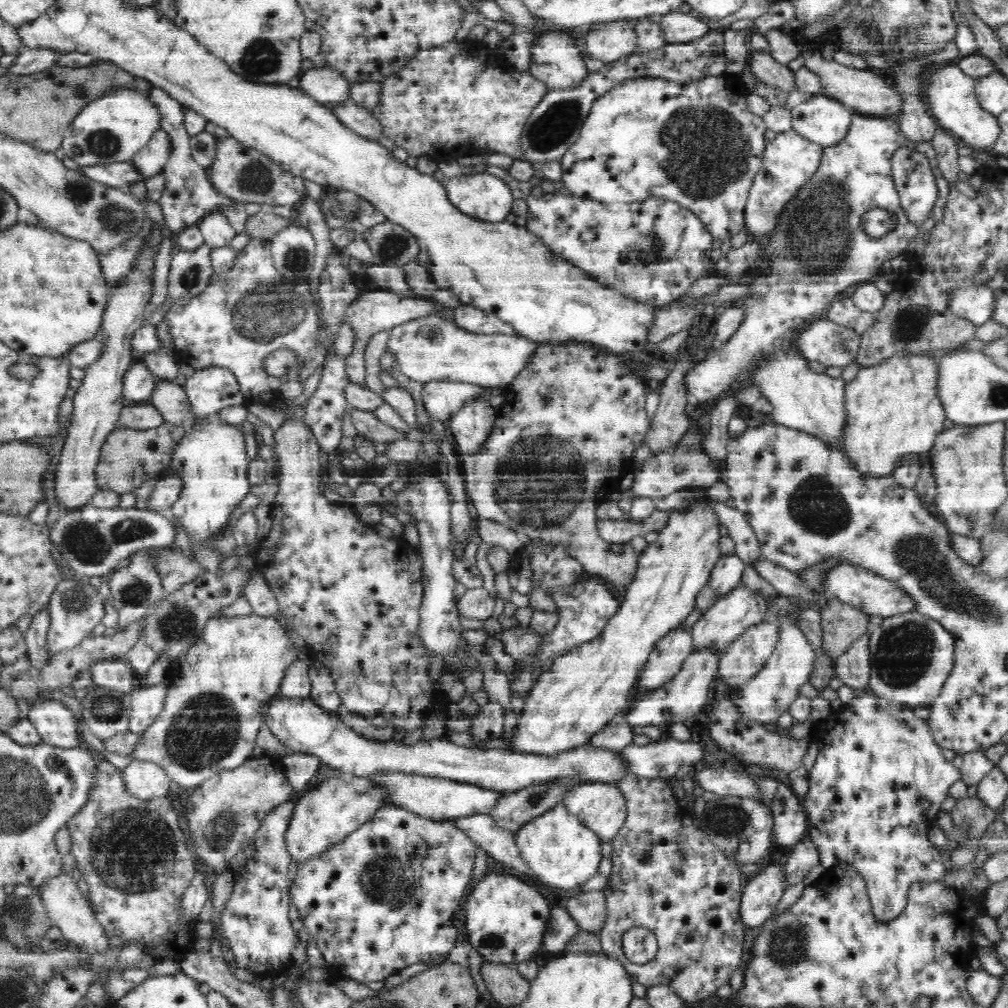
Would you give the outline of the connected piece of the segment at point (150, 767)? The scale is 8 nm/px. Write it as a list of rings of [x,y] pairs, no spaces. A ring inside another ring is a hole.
[[[133,760],[123,770],[118,771],[124,791],[130,797],[142,802],[171,797],[169,792],[170,780],[160,767],[148,761]]]

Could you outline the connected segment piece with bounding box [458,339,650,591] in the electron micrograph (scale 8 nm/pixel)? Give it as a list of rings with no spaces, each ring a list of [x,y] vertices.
[[[574,340],[563,341],[557,344],[539,343],[537,354],[534,355],[533,365],[524,371],[514,383],[514,388],[508,389],[503,403],[496,406],[498,409],[494,430],[490,433],[489,440],[485,444],[483,451],[479,455],[471,457],[460,457],[458,465],[462,465],[462,473],[465,477],[465,492],[468,500],[476,507],[478,518],[486,521],[496,522],[506,525],[519,535],[526,535],[532,541],[562,542],[571,550],[571,555],[579,560],[586,569],[587,578],[598,579],[605,586],[610,584],[612,588],[619,591],[628,590],[634,584],[639,565],[639,556],[631,543],[618,543],[612,545],[611,542],[602,540],[596,530],[596,512],[598,505],[608,502],[612,498],[617,498],[618,492],[624,476],[632,470],[632,456],[634,452],[644,444],[646,434],[650,426],[650,418],[645,409],[646,386],[645,379],[636,375],[634,370],[637,365],[628,360],[620,360],[614,354],[604,354],[600,350],[594,350],[584,344],[574,344]]]

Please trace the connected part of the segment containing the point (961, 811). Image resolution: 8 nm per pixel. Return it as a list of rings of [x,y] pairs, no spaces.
[[[978,796],[958,800],[956,806],[948,813],[953,818],[953,822],[965,830],[970,838],[981,837],[997,819],[996,810],[990,808]]]

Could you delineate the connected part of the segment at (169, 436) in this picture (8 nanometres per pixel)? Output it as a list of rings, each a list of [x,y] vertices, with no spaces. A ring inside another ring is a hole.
[[[164,423],[152,430],[136,430],[117,424],[100,448],[96,465],[96,483],[100,490],[110,490],[118,495],[138,490],[148,480],[160,480],[168,470],[177,452],[177,446],[187,435],[187,430]]]

